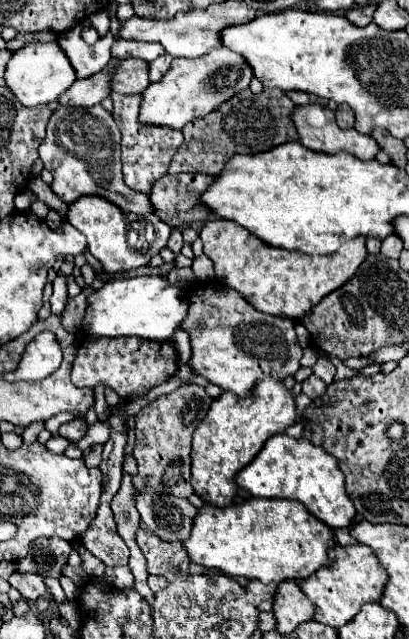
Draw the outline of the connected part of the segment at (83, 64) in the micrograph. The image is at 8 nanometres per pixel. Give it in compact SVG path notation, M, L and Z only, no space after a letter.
M76 25L74 29L60 33L58 43L62 43L62 49L66 49L66 55L70 57L70 63L76 69L76 77L86 79L106 67L106 63L110 61L110 49L114 45L114 37L112 33L108 33L106 37L100 37L94 45L88 45L80 37L80 31L82 27Z

